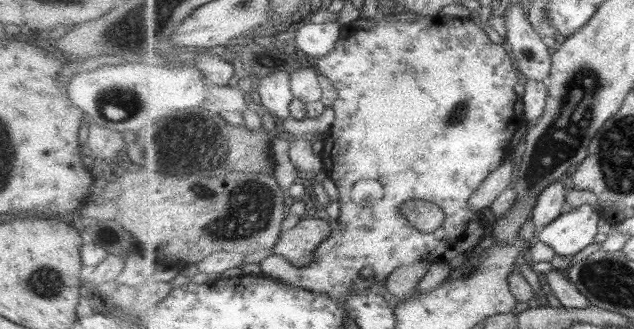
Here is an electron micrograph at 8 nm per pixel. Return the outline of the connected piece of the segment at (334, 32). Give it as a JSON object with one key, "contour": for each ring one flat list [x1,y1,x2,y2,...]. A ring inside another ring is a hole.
{"contour":[[338,22,329,24,301,23,297,42,307,59,319,59,328,56,336,48,342,32,343,25]]}

